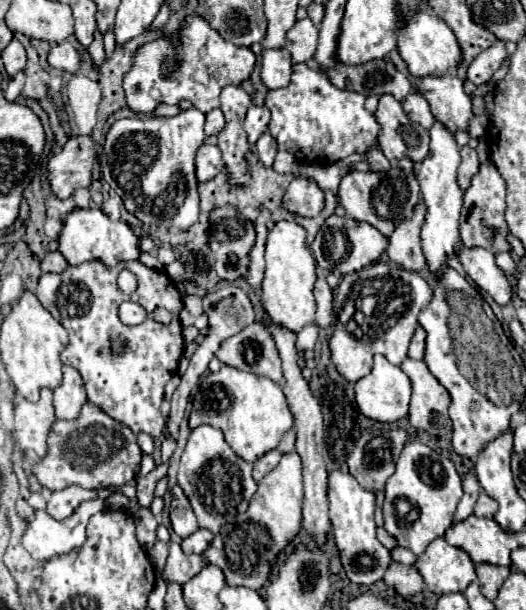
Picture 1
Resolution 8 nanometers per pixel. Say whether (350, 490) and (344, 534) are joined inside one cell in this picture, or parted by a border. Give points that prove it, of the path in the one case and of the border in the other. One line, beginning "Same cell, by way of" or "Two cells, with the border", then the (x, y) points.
Same cell, by way of (352, 515)

